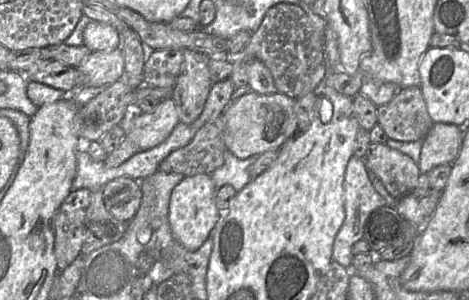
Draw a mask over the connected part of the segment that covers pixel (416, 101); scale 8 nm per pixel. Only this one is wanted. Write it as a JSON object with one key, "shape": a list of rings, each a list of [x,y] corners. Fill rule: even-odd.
{"shape":[[[419,86],[400,89],[388,103],[377,107],[377,120],[389,139],[403,142],[424,140],[434,124]]]}

